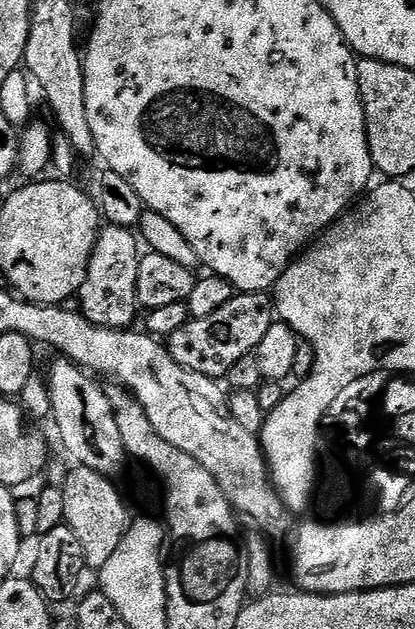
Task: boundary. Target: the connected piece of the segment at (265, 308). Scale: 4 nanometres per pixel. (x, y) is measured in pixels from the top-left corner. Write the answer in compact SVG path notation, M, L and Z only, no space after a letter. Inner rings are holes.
M237 292L236 296L226 303L226 307L218 307L214 315L209 317L192 317L185 325L178 327L166 338L166 346L170 355L182 363L190 371L198 371L202 375L213 379L227 378L228 372L234 363L248 354L255 354L258 343L262 343L262 338L266 336L266 331L270 331L274 320L274 301L268 293L241 293Z

